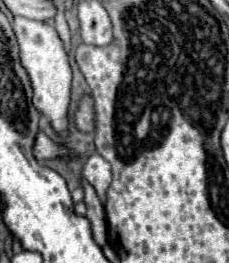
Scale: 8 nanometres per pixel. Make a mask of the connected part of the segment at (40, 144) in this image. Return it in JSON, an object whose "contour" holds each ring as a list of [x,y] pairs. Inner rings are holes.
{"contour":[[[39,131],[37,133],[37,139],[35,139],[35,143],[33,143],[33,155],[35,155],[35,159],[37,161],[47,161],[47,159],[55,159],[55,157],[67,157],[69,155],[69,151],[67,149],[63,149],[63,147],[59,147],[59,145],[55,145],[43,131]]]}

